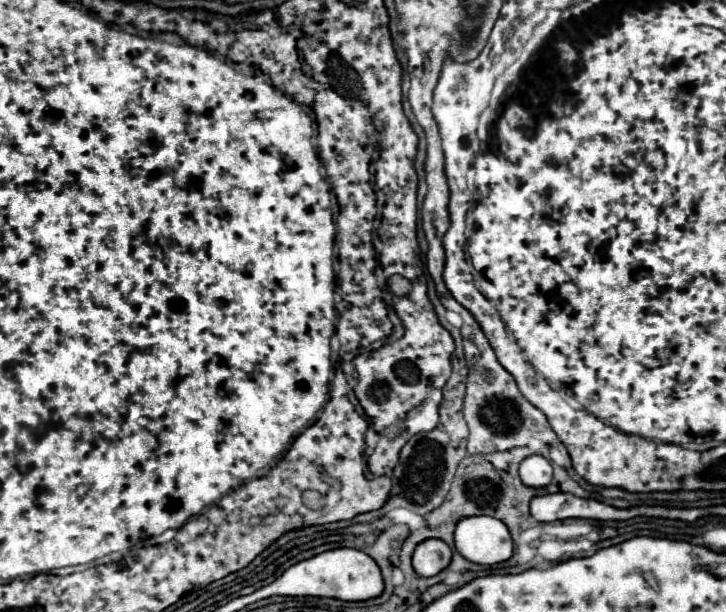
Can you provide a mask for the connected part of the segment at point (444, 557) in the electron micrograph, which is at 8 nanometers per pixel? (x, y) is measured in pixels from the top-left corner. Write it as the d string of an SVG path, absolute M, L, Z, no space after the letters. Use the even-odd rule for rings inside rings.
M428 540L416 546L414 556L412 556L412 566L420 576L430 578L442 572L450 564L450 558L452 558L452 552L446 542Z

